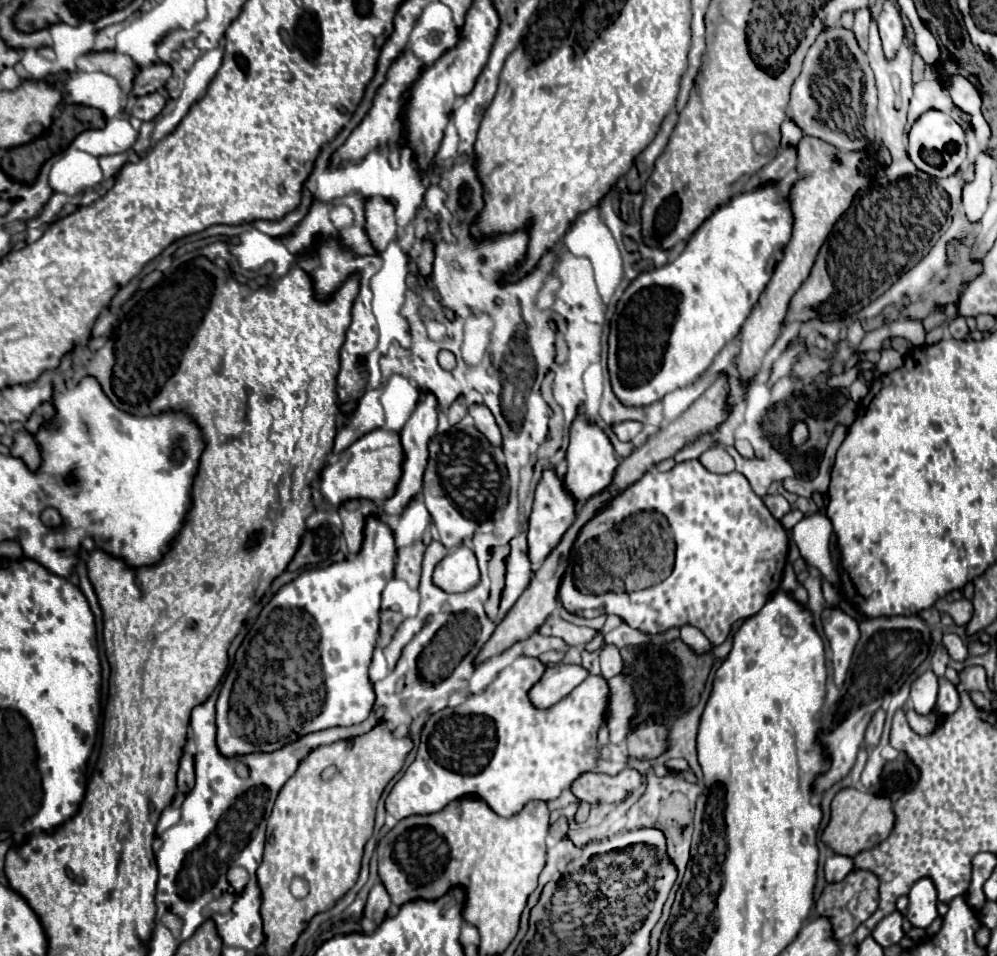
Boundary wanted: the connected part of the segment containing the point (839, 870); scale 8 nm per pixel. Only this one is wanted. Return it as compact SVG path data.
M832 854L832 856L828 856L828 860L824 864L826 880L828 882L840 882L852 868L854 868L854 860L850 856Z

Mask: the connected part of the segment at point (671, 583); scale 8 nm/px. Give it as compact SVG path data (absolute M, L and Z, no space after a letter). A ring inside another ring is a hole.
M700 460L676 464L668 472L648 470L638 482L612 496L612 500L582 526L576 541L583 541L584 545L590 538L612 530L612 526L640 510L658 510L670 520L674 540L678 538L674 572L662 580L662 584L642 592L608 592L594 596L576 590L572 584L573 563L569 562L558 588L558 600L568 612L582 618L616 614L632 628L646 634L696 626L712 646L720 646L738 620L756 614L780 588L782 570L786 566L788 534L780 520L774 522L764 500L750 492L750 482L740 472L724 476L712 474L700 464Z

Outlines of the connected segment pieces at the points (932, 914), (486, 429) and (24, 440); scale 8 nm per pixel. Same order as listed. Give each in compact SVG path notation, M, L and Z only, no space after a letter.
M930 878L918 880L910 894L910 904L906 910L906 918L916 928L928 928L932 920L938 916L938 898L936 898L936 886Z
M474 404L470 406L470 416L474 418L474 426L490 440L494 446L502 446L502 434L500 428L492 416L492 412L484 404Z
M16 432L14 434L14 446L12 446L12 456L18 456L30 472L38 472L40 470L40 454L36 450L36 444L32 440L32 436Z

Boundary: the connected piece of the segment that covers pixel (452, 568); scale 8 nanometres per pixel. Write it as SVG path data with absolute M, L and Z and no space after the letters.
M458 546L448 552L434 570L434 584L444 592L466 592L480 580L480 570L474 552L468 546Z

